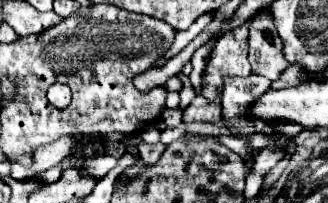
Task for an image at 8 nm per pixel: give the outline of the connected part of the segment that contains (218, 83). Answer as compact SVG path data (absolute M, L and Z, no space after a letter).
M244 23L232 33L224 35L212 49L198 95L206 97L208 101L214 101L224 89L224 77L248 77L250 73L248 23Z

